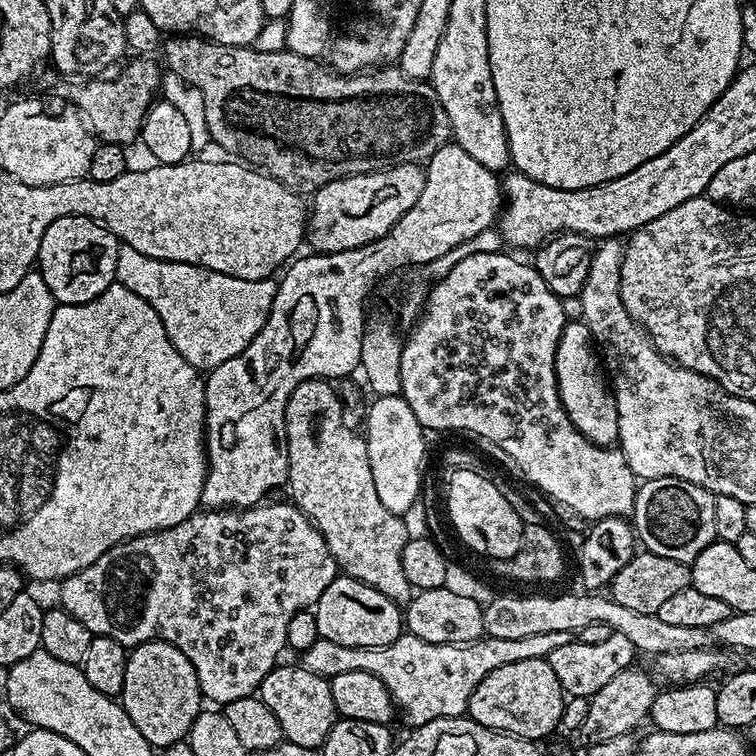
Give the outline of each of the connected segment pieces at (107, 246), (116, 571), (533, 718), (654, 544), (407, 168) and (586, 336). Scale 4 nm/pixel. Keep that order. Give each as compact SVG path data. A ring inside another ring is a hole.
M67 216L46 226L34 264L46 286L50 286L50 294L57 304L85 304L116 283L118 250L121 247L121 241L99 220Z
M261 502L254 508L237 508L235 510L197 510L186 522L178 522L178 526L170 526L166 530L158 530L150 534L135 536L115 544L98 562L90 562L82 570L78 570L72 576L67 576L59 581L60 600L59 607L66 609L86 630L90 630L93 636L109 636L114 642L123 644L125 649L131 650L137 644L145 644L151 640L164 640L173 644L194 666L194 674L198 674L200 694L205 701L213 700L213 705L223 706L235 702L238 698L246 698L253 695L259 689L262 678L270 674L281 663L280 651L288 648L286 642L286 630L290 627L290 618L299 612L307 612L322 598L322 590L334 582L338 575L336 560L330 554L322 534L315 526L304 517L304 513L291 502L285 504L268 504Z
M526 658L526 662L510 662L510 666L498 666L498 670L486 674L478 682L478 690L470 694L467 715L487 728L544 742L560 727L565 699L566 693L547 659Z
M654 478L653 480L643 481L636 489L636 501L634 502L634 510L630 517L631 523L636 529L637 541L642 545L643 551L653 552L654 554L662 554L662 558L674 558L674 562L682 562L691 565L694 558L698 558L698 554L702 554L702 550L706 550L706 546L710 546L716 539L716 531L714 530L714 502L716 496L707 492L703 484L695 484L694 482L686 482L678 478Z
M399 164L398 166L394 166L393 168L384 168L381 170L381 172L363 172L362 174L358 174L357 176L347 176L346 178L338 178L334 182L330 182L326 186L322 186L311 197L312 204L310 200L310 211L308 213L308 227L306 229L307 243L309 245L312 243L314 246L313 249L315 249L316 252L341 252L342 250L354 250L358 246L366 246L366 242L374 242L378 237L386 235L386 233L389 232L389 230L392 229L393 226L398 222L398 218L402 218L406 214L406 210L410 210L410 206L414 206L414 202L418 202L418 194L422 194L422 186L424 185L424 173L425 173L425 169L421 167L421 165Z
M572 318L564 325L556 351L556 385L570 422L574 422L587 440L605 446L615 445L619 441L616 397L612 394L609 377L583 319Z

